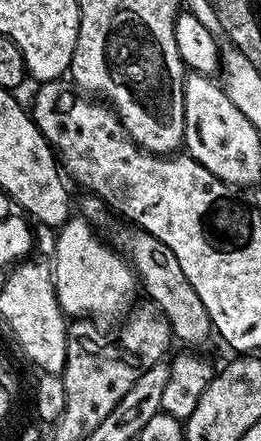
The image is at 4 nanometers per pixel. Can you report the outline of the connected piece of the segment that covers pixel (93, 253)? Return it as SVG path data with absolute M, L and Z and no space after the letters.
M82 217L68 218L67 222L58 228L56 235L59 236L55 239L53 274L57 301L64 316L126 316L136 302L135 287L137 291L137 276L132 271L130 263L114 246L104 242L95 228Z

